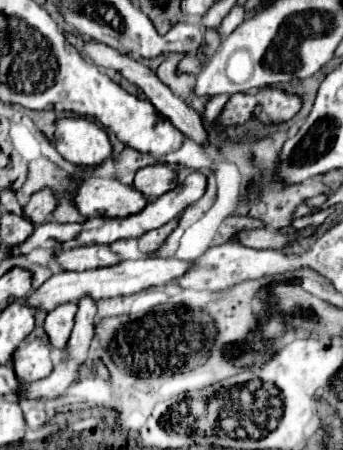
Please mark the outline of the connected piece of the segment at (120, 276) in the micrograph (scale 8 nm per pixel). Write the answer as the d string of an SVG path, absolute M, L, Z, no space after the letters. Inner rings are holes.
M144 257L144 259L138 259L138 261L120 261L114 267L100 267L98 271L82 271L82 273L64 271L64 273L52 275L36 293L26 297L24 303L34 307L34 309L52 311L60 303L68 303L68 301L78 303L84 297L92 297L92 299L98 301L98 299L104 299L104 297L132 295L132 293L138 293L142 289L164 285L168 281L178 279L178 277L182 277L188 271L188 267L190 267L190 261L176 261L176 259L162 259L162 257Z

